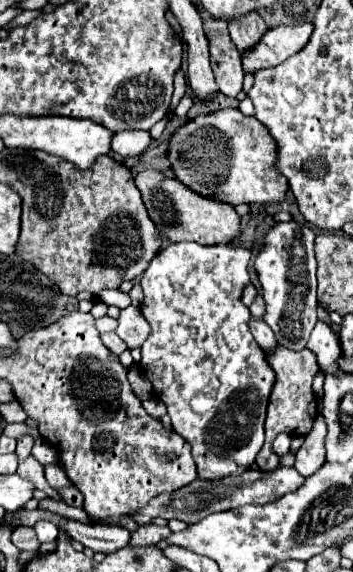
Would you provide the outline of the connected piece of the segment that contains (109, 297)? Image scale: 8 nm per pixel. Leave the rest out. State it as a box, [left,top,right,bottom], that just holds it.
[101,291,131,309]

